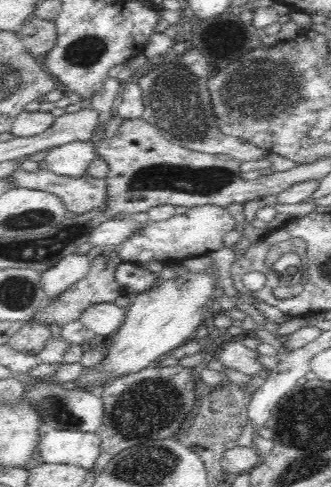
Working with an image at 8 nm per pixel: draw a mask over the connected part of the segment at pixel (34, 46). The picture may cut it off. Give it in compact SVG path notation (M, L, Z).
M37 16L26 20L16 33L25 50L36 60L47 55L56 44L56 27L54 21L45 21Z

